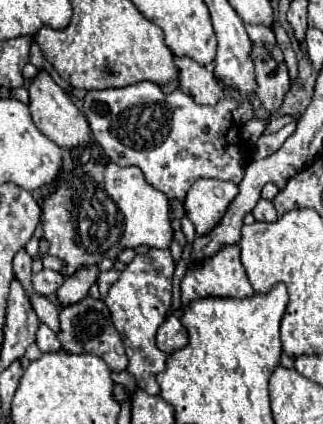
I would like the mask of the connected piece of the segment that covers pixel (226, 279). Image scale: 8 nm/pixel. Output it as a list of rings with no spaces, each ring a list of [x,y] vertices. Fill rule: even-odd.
[[[227,245],[223,247],[215,257],[203,261],[203,263],[191,263],[183,281],[181,281],[181,305],[187,307],[195,299],[203,297],[253,297],[255,291],[247,279],[247,273],[243,269],[243,263],[239,259],[239,245]]]

